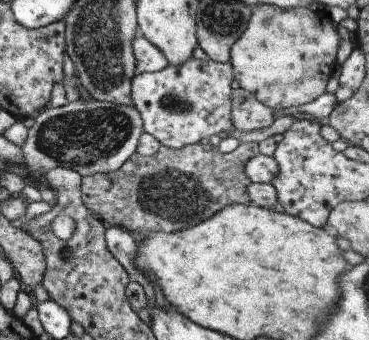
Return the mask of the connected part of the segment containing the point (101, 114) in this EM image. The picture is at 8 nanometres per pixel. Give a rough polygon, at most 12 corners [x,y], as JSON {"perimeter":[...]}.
{"perimeter":[[93,99],[45,106],[19,150],[28,171],[81,177],[136,152],[136,108]]}

